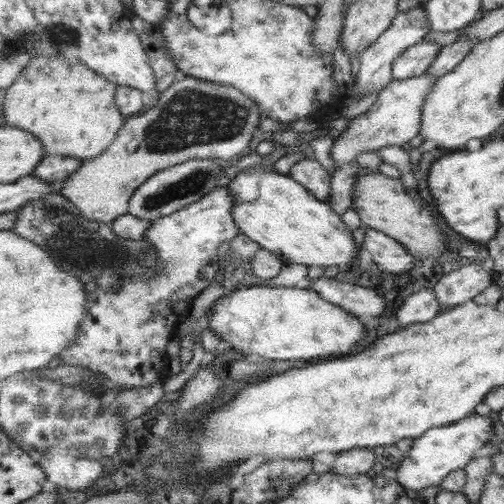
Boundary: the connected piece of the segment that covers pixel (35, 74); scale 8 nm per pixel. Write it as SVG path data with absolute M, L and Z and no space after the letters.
M63 55L37 56L16 83L6 89L5 124L35 133L45 143L49 155L95 159L113 144L126 124L115 101L119 86L83 61Z

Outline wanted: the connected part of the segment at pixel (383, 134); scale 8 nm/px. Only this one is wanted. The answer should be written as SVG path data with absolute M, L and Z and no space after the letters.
M435 75L414 76L405 80L389 81L379 90L376 100L365 112L353 118L348 126L341 130L341 134L331 144L331 157L335 161L335 169L341 163L355 161L356 157L363 151L374 150L384 146L402 146L413 138L421 127L421 114L423 100L427 92L431 90L433 82L437 80Z

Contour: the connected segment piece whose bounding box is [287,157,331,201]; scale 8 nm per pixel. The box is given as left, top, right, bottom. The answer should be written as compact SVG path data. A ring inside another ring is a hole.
M313 157L299 159L289 168L287 176L299 181L307 192L320 201L329 198L331 175Z

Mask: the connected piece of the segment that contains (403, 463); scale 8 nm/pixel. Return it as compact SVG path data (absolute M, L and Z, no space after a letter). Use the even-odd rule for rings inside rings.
M469 415L445 426L428 428L421 436L413 439L409 451L397 464L395 481L412 495L423 488L438 486L449 472L465 468L480 454L479 448L491 440L494 440L493 424L488 415Z

